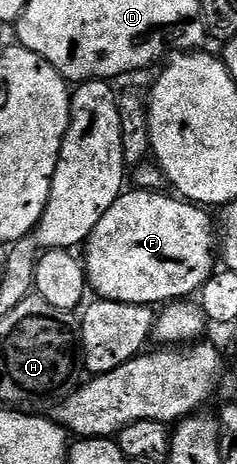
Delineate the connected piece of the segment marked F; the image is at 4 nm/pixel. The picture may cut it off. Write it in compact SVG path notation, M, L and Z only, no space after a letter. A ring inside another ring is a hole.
M159 189L132 190L124 190L119 199L109 205L105 217L97 221L97 229L93 229L87 239L85 270L90 290L101 299L142 307L151 307L155 303L166 305L194 296L217 267L216 220L214 223L202 206L174 194L162 195L163 191Z

